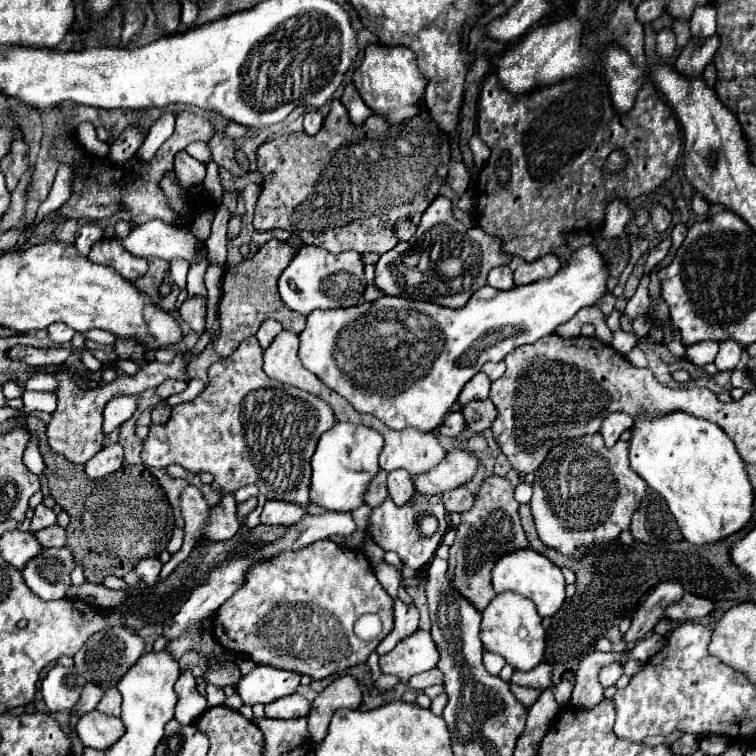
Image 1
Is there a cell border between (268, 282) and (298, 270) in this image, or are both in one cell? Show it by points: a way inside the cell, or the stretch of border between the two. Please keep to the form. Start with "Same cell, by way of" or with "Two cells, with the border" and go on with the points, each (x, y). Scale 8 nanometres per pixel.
Two cells, with the border (299, 250), (291, 264), (282, 272), (278, 280), (278, 288), (284, 304), (287, 304), (288, 308), (291, 308), (294, 312), (306, 317)

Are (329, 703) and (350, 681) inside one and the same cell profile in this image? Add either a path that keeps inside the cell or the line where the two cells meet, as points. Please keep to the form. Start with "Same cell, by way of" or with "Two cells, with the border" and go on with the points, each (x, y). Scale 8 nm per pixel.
Same cell, by way of (337, 693)

